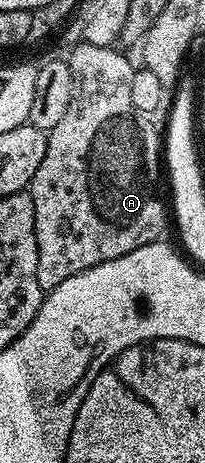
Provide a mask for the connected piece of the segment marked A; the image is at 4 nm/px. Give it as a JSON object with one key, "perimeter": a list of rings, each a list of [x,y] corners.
{"perimeter":[[[81,41],[69,48],[68,62],[72,69],[72,101],[68,101],[68,113],[64,113],[60,125],[52,129],[46,136],[46,148],[44,149],[44,161],[40,161],[40,169],[30,182],[28,193],[32,197],[34,206],[34,220],[36,221],[36,249],[38,250],[38,264],[36,265],[36,277],[42,286],[43,292],[51,291],[60,281],[68,281],[76,273],[86,271],[90,267],[100,265],[104,261],[112,261],[116,257],[124,257],[124,253],[132,253],[132,249],[140,249],[140,245],[148,245],[159,238],[158,235],[166,227],[168,221],[168,203],[162,200],[162,187],[158,184],[158,178],[163,178],[164,159],[160,154],[160,131],[150,124],[149,118],[143,117],[132,105],[132,77],[136,70],[135,64],[130,64],[123,52],[117,46],[105,47],[104,45],[92,45]]]}

